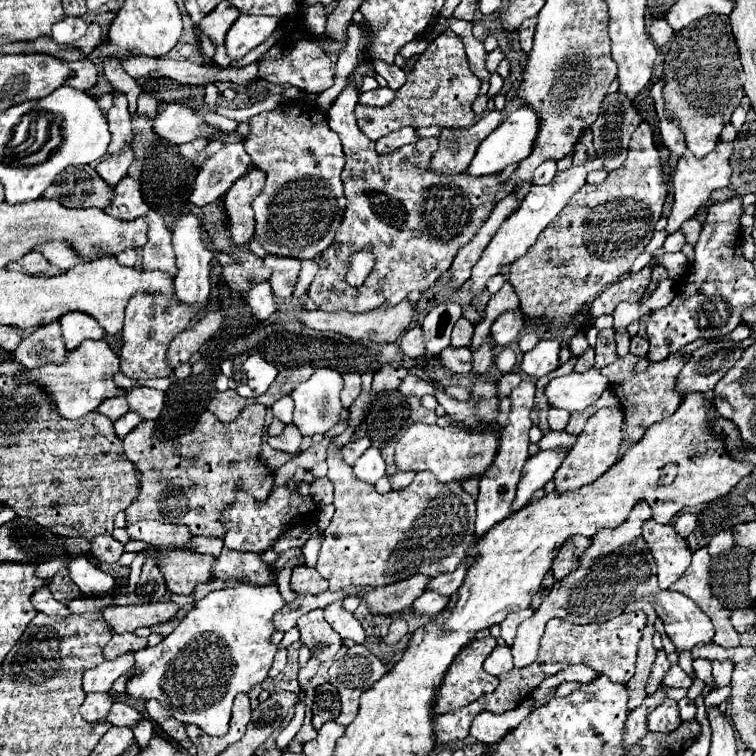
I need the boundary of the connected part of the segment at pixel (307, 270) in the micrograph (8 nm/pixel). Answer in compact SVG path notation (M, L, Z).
M302 261L302 263L304 263L304 267L302 267L302 273L300 273L300 279L298 279L298 287L296 287L294 297L300 297L304 293L304 289L308 289L310 279L314 277L314 273L318 269L318 265L312 263L312 261Z

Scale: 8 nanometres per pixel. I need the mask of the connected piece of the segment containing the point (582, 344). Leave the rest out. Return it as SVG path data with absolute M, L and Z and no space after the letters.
M577 332L570 338L570 351L574 357L580 357L588 349L588 340L583 332Z

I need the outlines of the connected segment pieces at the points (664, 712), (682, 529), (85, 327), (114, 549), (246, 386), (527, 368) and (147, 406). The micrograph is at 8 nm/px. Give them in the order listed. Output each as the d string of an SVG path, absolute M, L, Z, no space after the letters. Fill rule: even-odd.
M666 699L660 707L656 707L648 715L648 731L654 733L672 733L680 727L682 719L678 713L678 705L672 699Z
M682 513L680 517L676 517L676 521L674 521L674 529L676 529L676 533L678 535L690 535L692 531L694 531L694 527L696 527L696 515L692 515L692 513Z
M66 313L58 319L60 329L62 329L62 339L64 347L68 351L76 349L84 339L102 339L104 331L98 327L98 321L86 313Z
M100 535L92 539L92 557L98 563L116 563L120 559L120 555L124 553L124 543L116 541L112 535Z
M250 355L250 363L242 365L242 373L244 373L246 381L238 383L236 393L238 395L252 395L252 397L264 395L276 377L274 365L264 361L260 355Z
M540 341L536 349L524 353L522 371L530 377L544 377L560 367L560 345L558 341Z
M140 387L140 389L132 389L126 397L128 397L132 411L138 411L144 419L158 419L160 411L164 407L166 393L148 389L148 387Z

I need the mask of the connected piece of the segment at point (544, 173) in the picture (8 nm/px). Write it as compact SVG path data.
M552 161L542 163L542 165L538 167L538 173L540 173L540 175L534 175L534 183L536 183L536 185L548 185L548 183L554 179L554 175L556 175L556 163L552 163Z

